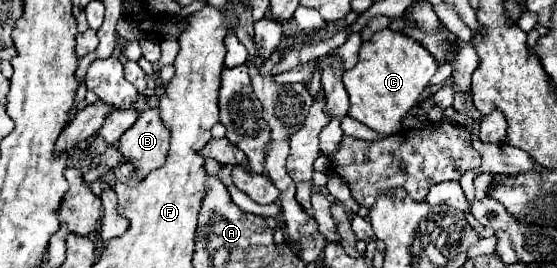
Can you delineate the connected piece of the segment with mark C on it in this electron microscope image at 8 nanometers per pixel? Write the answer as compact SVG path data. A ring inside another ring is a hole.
M390 29L374 33L370 41L362 43L358 63L344 73L344 87L350 97L348 117L382 135L400 131L404 115L418 103L436 69L438 63L428 55L428 49L404 33L394 33Z

